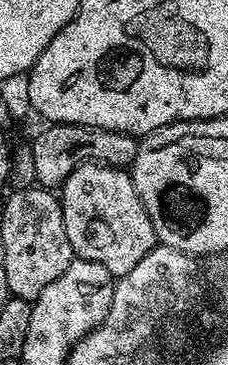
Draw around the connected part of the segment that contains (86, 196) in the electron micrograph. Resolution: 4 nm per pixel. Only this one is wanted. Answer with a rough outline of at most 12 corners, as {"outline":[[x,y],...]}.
{"outline":[[126,168],[61,184],[75,257],[115,278],[158,244]]}

